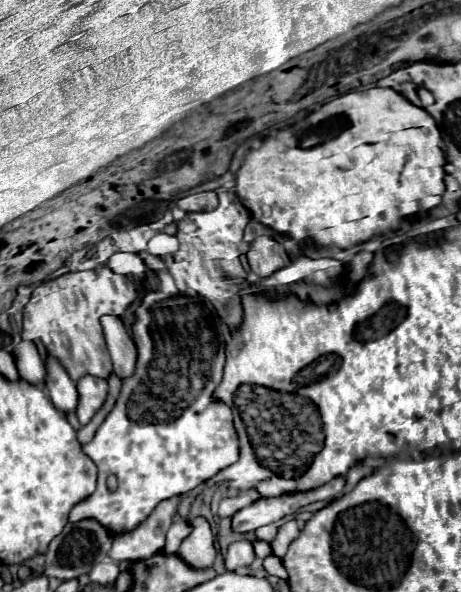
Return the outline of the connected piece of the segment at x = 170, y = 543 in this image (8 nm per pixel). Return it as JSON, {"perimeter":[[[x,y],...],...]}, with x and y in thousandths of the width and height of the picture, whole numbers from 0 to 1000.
{"perimeter":[[[393,875],[390,880],[375,883],[373,892],[360,902],[360,922],[356,922],[356,936],[373,939],[386,932],[395,912],[416,897],[416,889],[403,875]]]}

